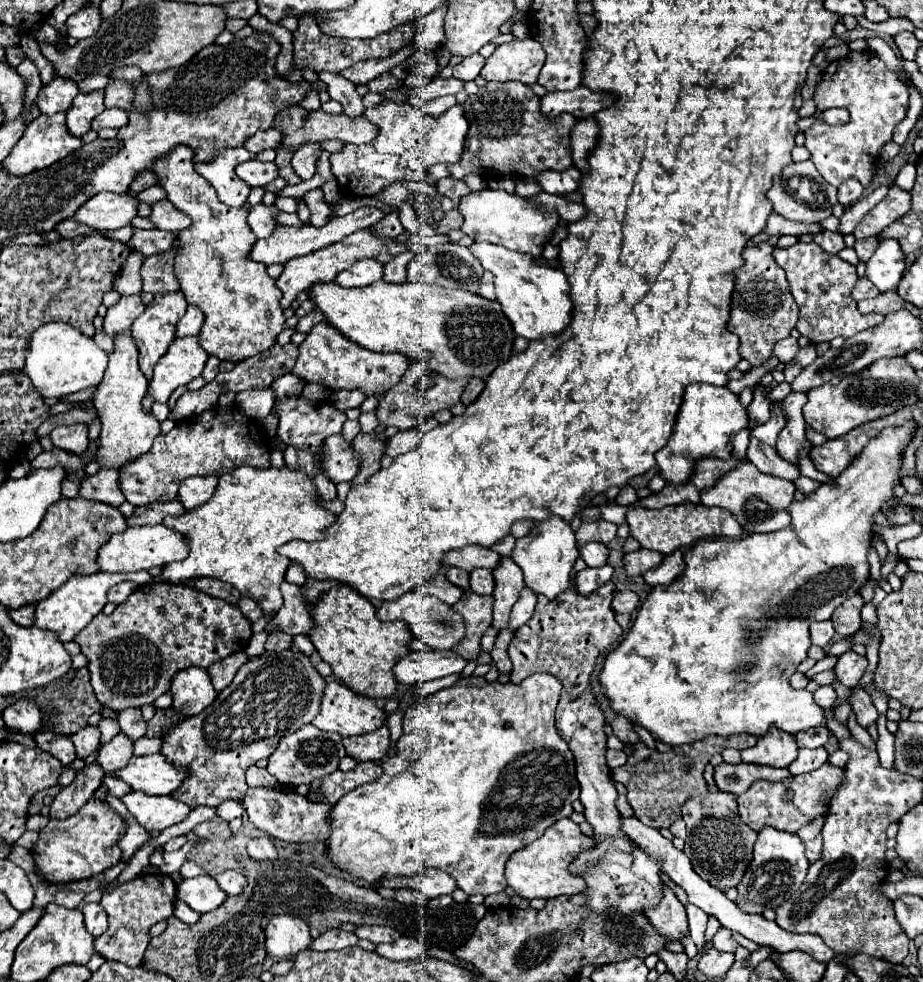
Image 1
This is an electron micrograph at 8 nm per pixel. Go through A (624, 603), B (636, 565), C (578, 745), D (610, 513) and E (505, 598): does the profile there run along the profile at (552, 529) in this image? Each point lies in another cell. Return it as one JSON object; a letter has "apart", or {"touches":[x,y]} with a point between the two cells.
{"A":"apart","B":"apart","C":{"touches":[556,596]},"D":"apart","E":{"touches":[520,569]}}

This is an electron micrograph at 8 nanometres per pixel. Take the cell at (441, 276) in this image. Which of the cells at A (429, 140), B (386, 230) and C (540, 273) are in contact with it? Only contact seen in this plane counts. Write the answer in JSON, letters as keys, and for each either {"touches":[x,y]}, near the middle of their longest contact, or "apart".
{"A":"apart","B":"apart","C":{"touches":[476,258]}}

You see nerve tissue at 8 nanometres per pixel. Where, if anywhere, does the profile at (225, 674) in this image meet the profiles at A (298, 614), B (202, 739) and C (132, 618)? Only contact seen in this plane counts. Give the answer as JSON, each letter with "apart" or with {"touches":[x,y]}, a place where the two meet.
{"A":"apart","B":{"touches":[234,676]},"C":{"touches":[224,656]}}

